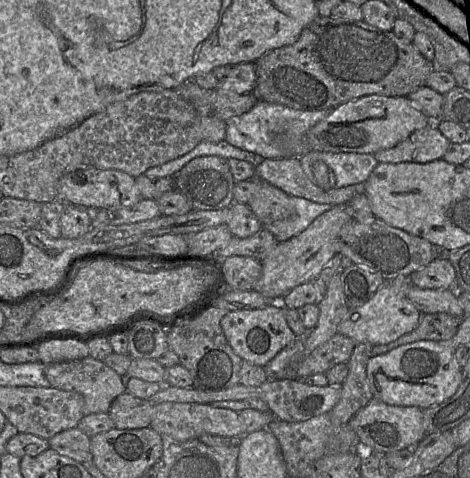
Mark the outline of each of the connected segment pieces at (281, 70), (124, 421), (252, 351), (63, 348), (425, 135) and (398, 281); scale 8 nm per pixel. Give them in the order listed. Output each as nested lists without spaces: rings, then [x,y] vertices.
[[[318,16],[290,45],[274,49],[256,62],[257,80],[252,93],[259,101],[298,110],[332,110],[362,96],[407,96],[426,86],[436,66],[410,41],[365,23]]]
[[[128,392],[119,395],[111,404],[108,415],[119,430],[141,429],[150,426],[155,405]]]
[[[270,304],[252,310],[228,312],[221,320],[221,329],[236,355],[243,362],[265,367],[283,348],[296,339],[296,335],[287,324],[282,304]]]
[[[73,339],[44,342],[37,348],[37,352],[38,362],[43,365],[80,360],[89,356],[88,345]]]
[[[431,123],[394,147],[380,150],[373,156],[378,163],[427,163],[443,159],[450,144],[436,124]]]
[[[396,278],[385,281],[374,295],[363,305],[348,308],[340,322],[337,332],[345,335],[356,343],[369,342],[372,345],[388,344],[400,336],[414,330],[422,313],[406,297],[406,288],[411,285],[408,278]]]

